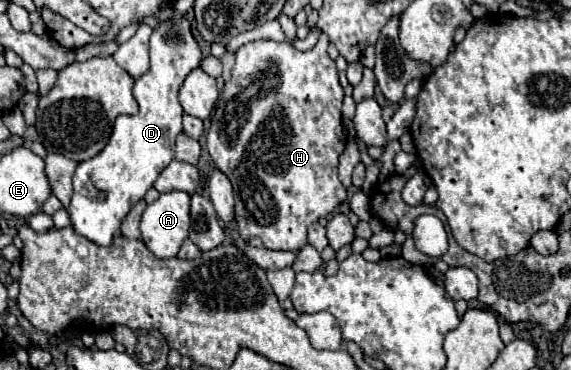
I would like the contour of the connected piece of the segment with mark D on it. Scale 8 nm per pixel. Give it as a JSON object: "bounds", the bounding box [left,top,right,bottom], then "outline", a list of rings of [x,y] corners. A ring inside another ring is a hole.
{"bounds":[67,17,201,245],"outline":[[[173,17],[161,23],[151,35],[151,69],[135,81],[133,97],[139,103],[137,115],[121,115],[105,149],[79,163],[73,175],[73,197],[67,209],[77,235],[97,243],[111,245],[125,213],[145,197],[159,173],[173,161],[175,137],[183,131],[183,109],[177,95],[185,77],[199,67],[201,49],[191,35],[189,21]]]}

